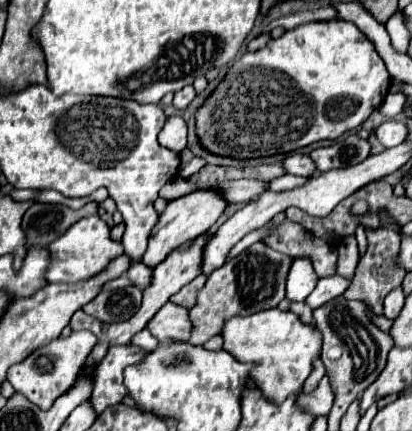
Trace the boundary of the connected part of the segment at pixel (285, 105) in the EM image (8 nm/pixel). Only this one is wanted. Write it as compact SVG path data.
M339 19L305 23L285 31L279 39L271 39L263 49L245 53L229 67L223 81L195 111L197 141L205 151L233 159L293 153L317 141L333 141L345 131L359 127L383 103L389 85L383 59L353 23Z

